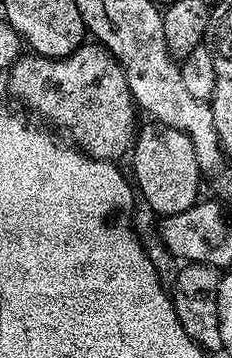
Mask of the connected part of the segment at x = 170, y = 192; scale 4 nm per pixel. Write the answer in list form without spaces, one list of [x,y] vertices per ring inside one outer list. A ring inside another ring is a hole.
[[[147,121],[138,128],[130,152],[131,167],[135,170],[133,183],[138,194],[156,211],[159,217],[173,213],[185,213],[200,198],[197,153],[193,153],[193,141],[164,123]]]

